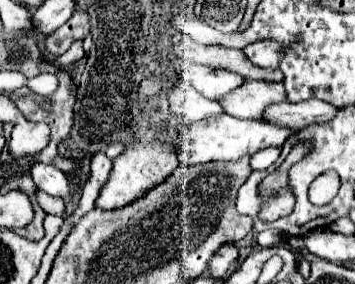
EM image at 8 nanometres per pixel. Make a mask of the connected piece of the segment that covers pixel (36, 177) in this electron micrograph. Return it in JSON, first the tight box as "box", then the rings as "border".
{"box":[30,162,72,196],"border":[[[30,162],[30,174],[34,184],[48,192],[50,196],[68,196],[72,194],[72,186],[66,178],[66,174],[62,170],[58,170],[56,166],[50,164],[42,164],[42,162]]]}

